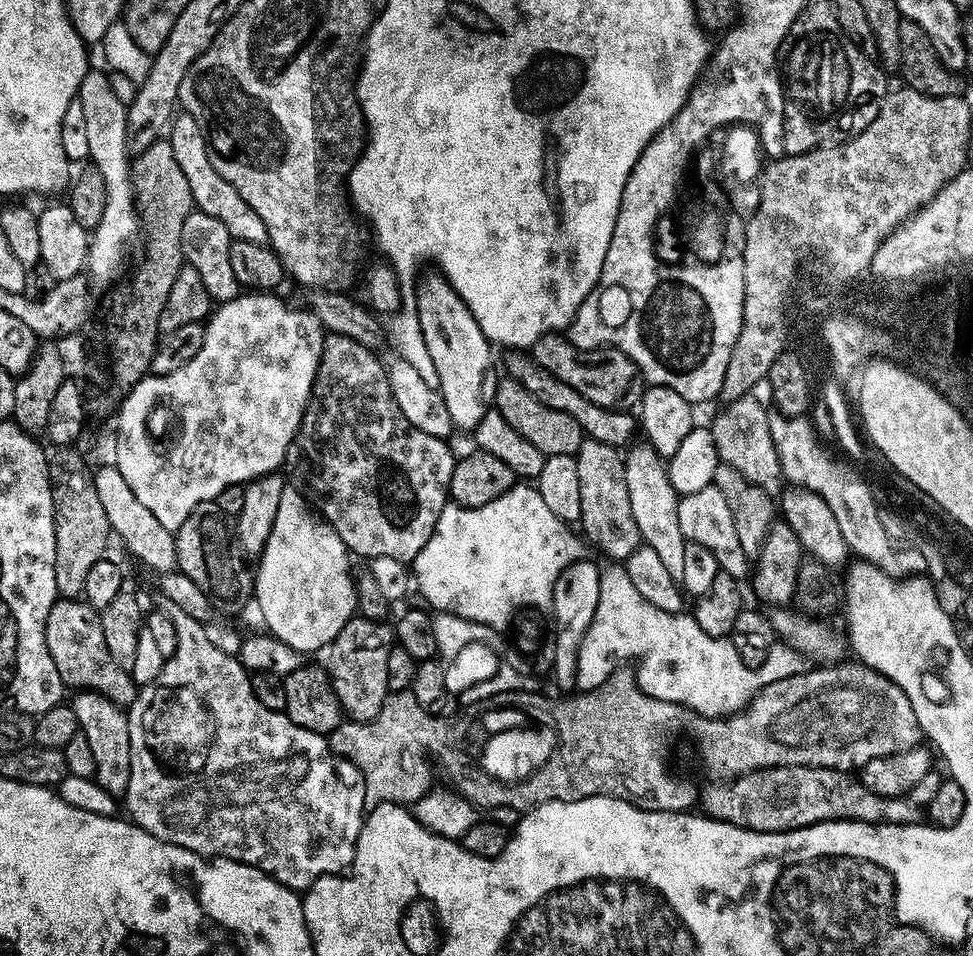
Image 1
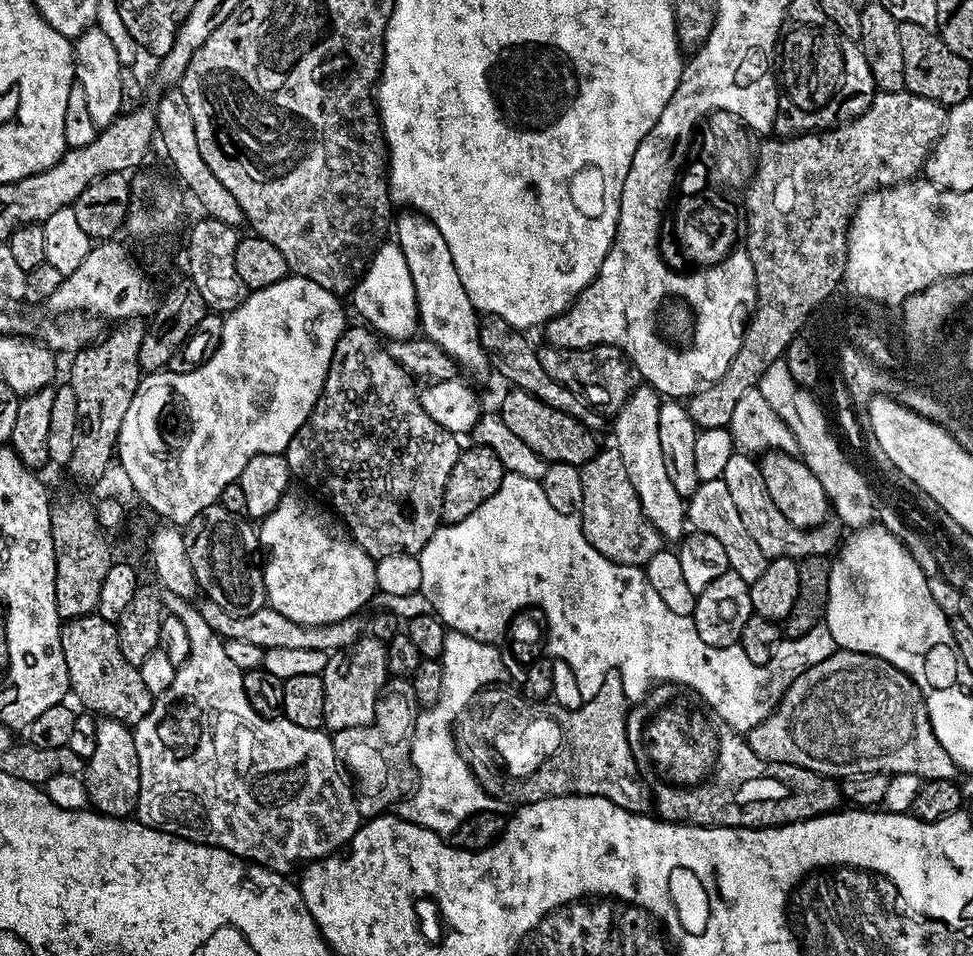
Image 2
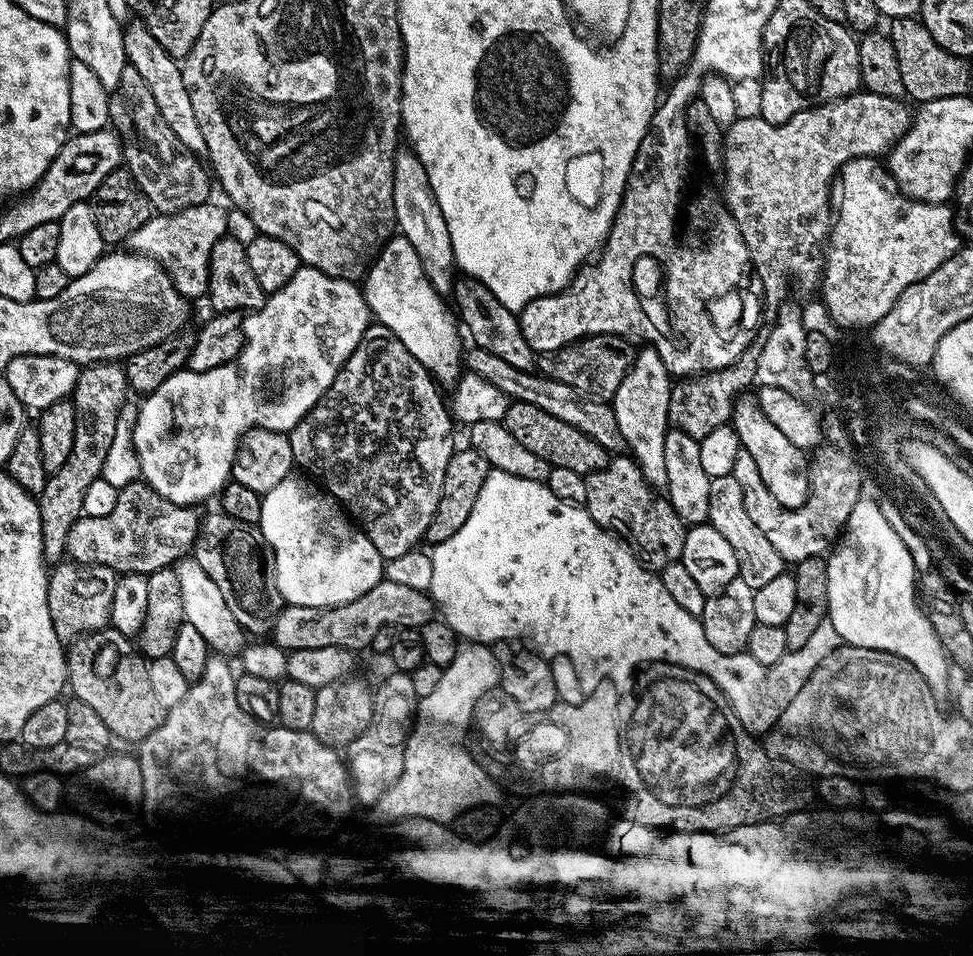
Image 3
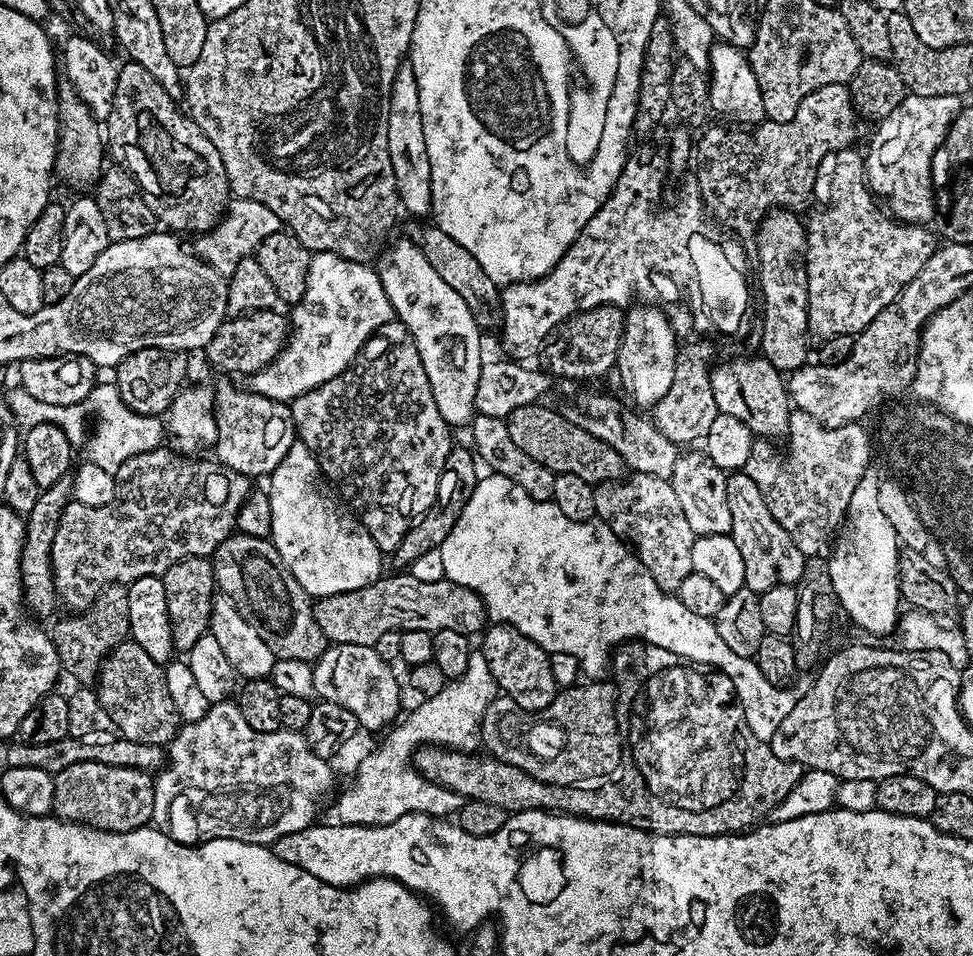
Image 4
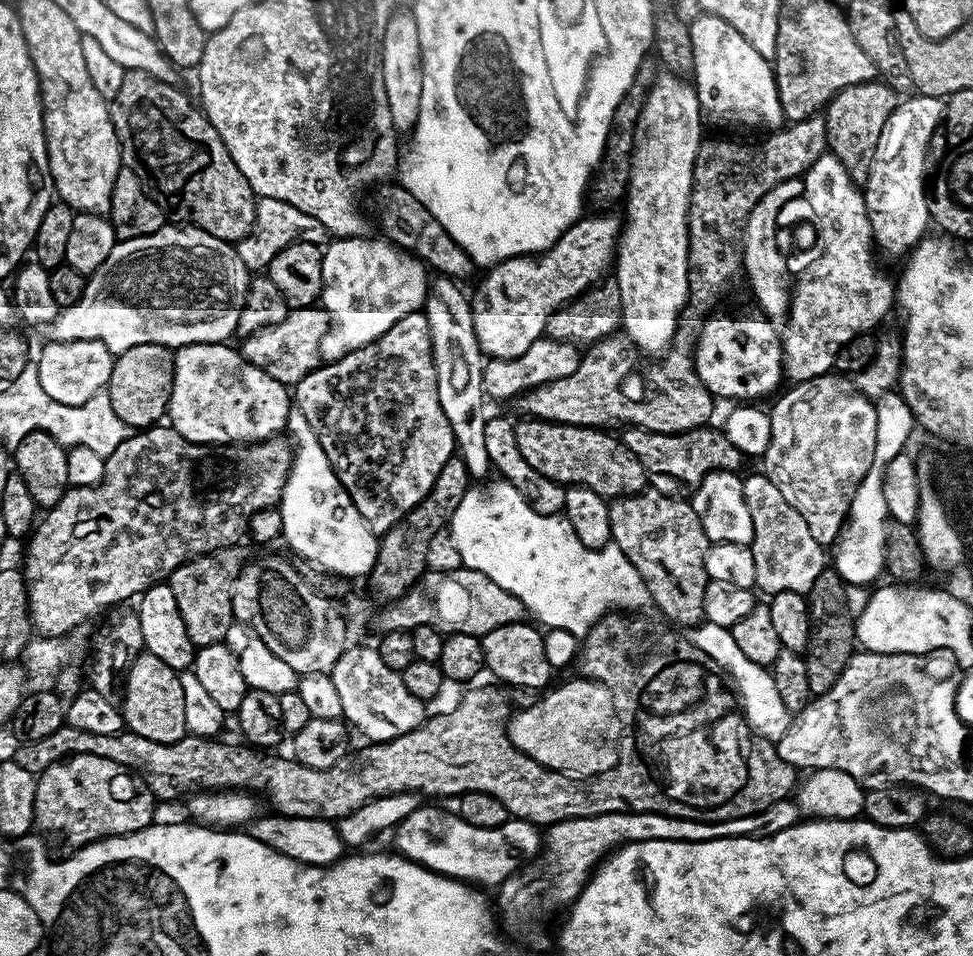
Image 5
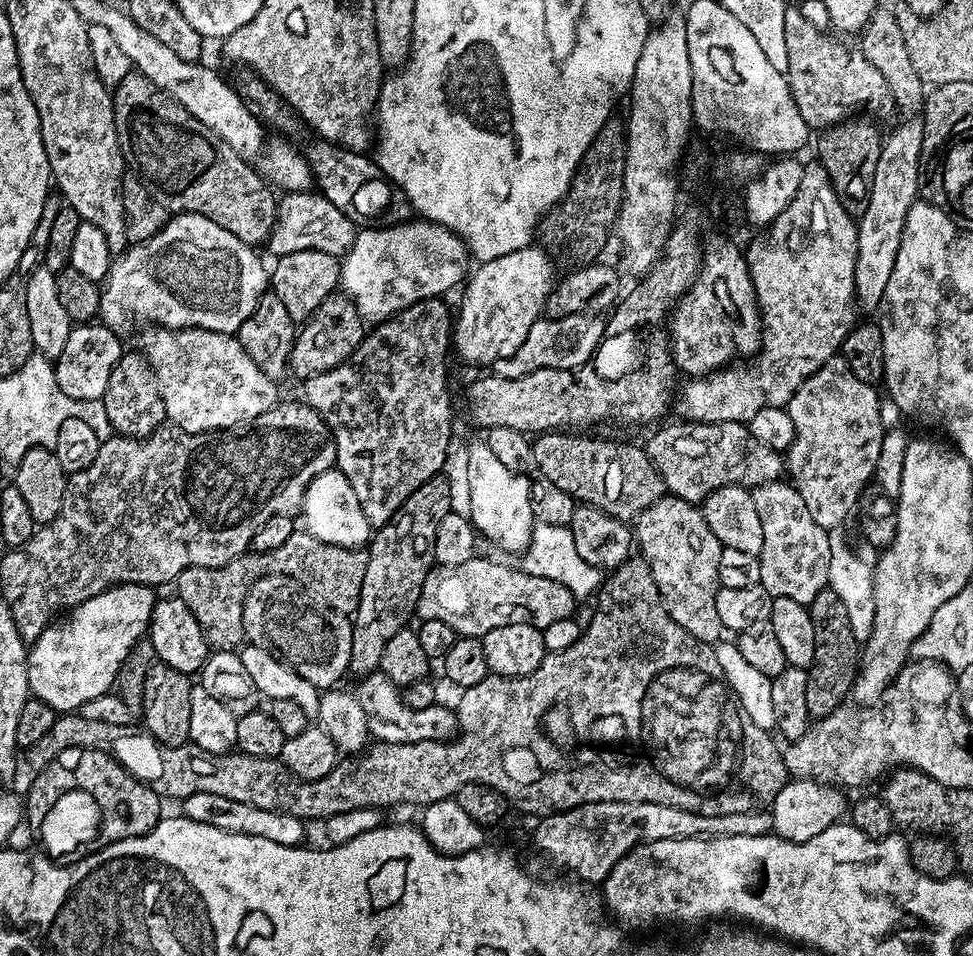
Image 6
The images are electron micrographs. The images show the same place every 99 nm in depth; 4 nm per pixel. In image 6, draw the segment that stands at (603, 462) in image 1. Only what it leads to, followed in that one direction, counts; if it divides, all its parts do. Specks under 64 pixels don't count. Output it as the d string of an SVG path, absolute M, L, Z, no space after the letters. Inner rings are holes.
M665 494L654 502L654 506L647 508L634 521L634 544L639 555L650 566L652 581L658 586L658 600L664 609L694 638L704 644L715 645L725 635L726 629L722 626L722 618L718 618L718 602L716 595L721 588L719 578L719 560L722 558L724 545L714 538L714 530L706 526L703 511L695 503L684 501L678 496Z

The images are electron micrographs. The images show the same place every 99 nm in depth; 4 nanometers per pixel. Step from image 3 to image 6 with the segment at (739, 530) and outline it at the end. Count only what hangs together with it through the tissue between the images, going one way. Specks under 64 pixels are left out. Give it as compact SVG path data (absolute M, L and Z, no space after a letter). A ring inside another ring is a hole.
M788 482L759 485L751 489L758 518L762 522L762 550L759 554L761 580L759 587L775 598L794 598L809 605L820 591L828 587L831 566L829 529L818 526L802 502L802 494Z

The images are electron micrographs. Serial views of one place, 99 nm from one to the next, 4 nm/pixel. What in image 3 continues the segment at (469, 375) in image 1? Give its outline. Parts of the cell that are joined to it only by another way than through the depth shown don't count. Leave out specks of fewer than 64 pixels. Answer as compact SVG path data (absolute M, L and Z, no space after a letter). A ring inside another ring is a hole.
M404 146L399 149L394 158L394 214L396 215L396 228L399 235L410 242L414 248L414 254L420 259L422 270L426 278L437 293L451 293L452 272L456 263L454 246L450 242L450 230L446 226L446 218L442 218L442 210L434 198L434 190L426 178L426 170L422 162L412 151L411 147Z

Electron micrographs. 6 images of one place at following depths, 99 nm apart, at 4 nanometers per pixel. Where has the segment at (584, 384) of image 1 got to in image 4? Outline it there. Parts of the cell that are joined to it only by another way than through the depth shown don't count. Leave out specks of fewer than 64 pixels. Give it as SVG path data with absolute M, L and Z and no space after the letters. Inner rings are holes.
M602 305L565 320L543 349L543 359L548 359L547 371L564 380L600 380L608 371L611 373L622 346L625 315L623 307Z

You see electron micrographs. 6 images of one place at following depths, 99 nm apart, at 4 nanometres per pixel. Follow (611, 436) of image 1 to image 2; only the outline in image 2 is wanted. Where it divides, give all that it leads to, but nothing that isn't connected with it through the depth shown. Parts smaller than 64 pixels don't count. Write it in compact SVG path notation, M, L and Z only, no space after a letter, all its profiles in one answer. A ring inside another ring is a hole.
M488 318L480 325L480 344L488 356L491 371L497 372L504 380L509 380L512 388L521 388L526 394L538 398L538 402L546 402L546 406L554 406L554 410L562 410L562 414L570 414L587 428L600 430L605 417L597 409L587 405L574 395L566 386L554 382L546 370L542 370L542 362L538 362L538 351L528 345L528 340L519 328L511 328L504 320Z

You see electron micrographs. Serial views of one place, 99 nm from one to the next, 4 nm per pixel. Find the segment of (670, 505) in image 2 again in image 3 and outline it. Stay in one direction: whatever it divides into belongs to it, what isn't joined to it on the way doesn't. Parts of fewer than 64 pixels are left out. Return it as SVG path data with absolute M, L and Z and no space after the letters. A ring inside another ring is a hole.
M654 347L641 348L644 349L641 352L639 349L635 353L630 370L626 374L626 378L622 378L622 386L618 386L610 405L613 408L614 417L617 418L617 426L623 443L646 478L646 482L651 484L653 489L664 490L668 487L664 435L670 427L668 411L674 380Z

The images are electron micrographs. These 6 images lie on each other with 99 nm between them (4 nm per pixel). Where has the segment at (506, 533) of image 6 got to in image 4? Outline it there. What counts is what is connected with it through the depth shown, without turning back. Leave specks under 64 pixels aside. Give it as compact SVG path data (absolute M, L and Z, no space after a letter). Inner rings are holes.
M401 238L397 244L395 242L389 243L384 251L380 253L378 264L380 285L382 286L382 290L386 290L386 298L390 298L395 319L402 321L406 326L406 330L410 330L410 334L414 338L414 346L418 346L418 354L422 358L422 366L426 366L426 378L430 378L430 390L434 394L434 402L438 405L438 414L442 414L444 421L453 429L460 428L463 424L464 427L471 425L474 417L477 415L476 395L478 394L478 378L480 377L480 365L482 363L482 357L480 357L480 336L482 336L482 329L476 325L476 315L470 310L470 306L466 306L466 302L462 302L460 295L448 283L442 282L442 277L439 276L438 270L434 270L434 266L430 266L426 254L422 254L422 250L413 240Z

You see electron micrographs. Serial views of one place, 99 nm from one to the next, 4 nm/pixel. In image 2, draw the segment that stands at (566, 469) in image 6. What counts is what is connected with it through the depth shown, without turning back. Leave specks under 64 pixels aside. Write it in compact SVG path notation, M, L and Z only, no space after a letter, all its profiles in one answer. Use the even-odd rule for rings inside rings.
M521 388L508 390L500 400L498 414L514 435L522 438L522 442L526 442L530 450L535 450L549 464L569 464L580 468L596 457L597 433L593 429L570 418L570 414L562 414L562 410L554 410L554 406L546 406L546 402L538 402L538 398L526 394Z

